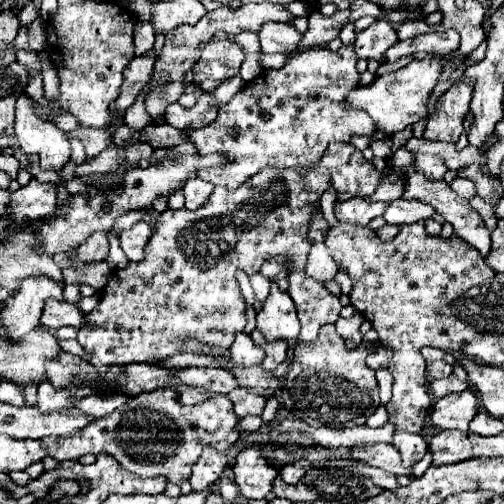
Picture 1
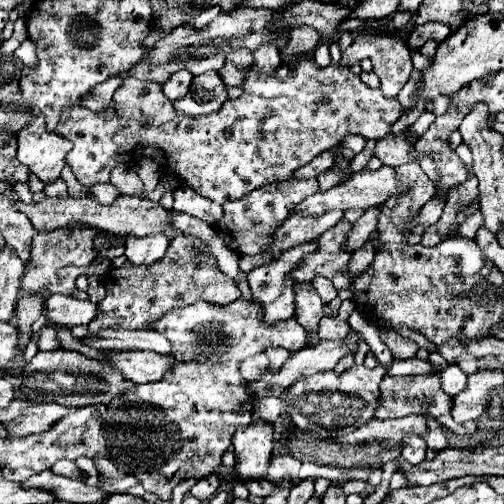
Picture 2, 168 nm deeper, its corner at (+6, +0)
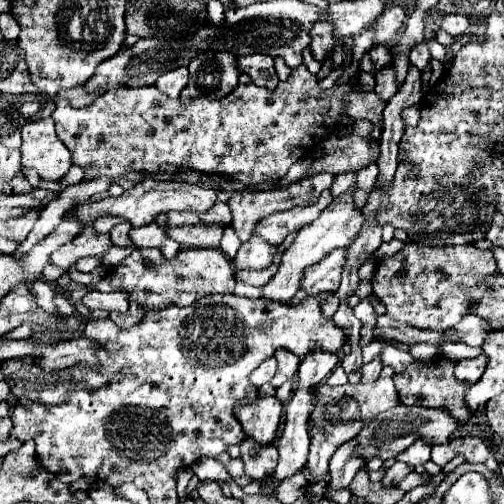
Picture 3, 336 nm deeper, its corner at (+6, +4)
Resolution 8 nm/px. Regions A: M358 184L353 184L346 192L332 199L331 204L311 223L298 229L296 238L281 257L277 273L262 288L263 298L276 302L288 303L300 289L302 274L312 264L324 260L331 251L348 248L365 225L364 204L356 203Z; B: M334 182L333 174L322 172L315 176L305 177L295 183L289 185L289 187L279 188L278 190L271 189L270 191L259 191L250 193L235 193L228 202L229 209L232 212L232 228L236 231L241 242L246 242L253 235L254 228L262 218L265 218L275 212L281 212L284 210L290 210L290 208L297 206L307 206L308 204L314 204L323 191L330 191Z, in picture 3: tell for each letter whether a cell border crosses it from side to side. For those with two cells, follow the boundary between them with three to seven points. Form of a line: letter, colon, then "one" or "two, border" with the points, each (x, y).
A: one
B: one

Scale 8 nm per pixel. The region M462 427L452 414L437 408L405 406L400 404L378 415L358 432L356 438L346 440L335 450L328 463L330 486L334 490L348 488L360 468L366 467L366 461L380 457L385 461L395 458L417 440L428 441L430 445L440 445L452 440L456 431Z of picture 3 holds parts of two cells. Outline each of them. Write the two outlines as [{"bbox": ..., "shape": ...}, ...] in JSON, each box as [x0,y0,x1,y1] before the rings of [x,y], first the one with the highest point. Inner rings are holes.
[{"bbox":[356,404,462,461],"shape":[[[400,404],[378,415],[358,432],[356,440],[360,441],[356,447],[356,453],[364,457],[365,461],[374,457],[380,457],[385,461],[395,458],[409,448],[417,440],[428,441],[430,445],[440,445],[452,440],[456,431],[462,427],[452,414],[437,408],[421,406],[405,406]]]},{"bbox":[328,438,366,490],"shape":[[[353,438],[340,444],[328,463],[330,486],[334,490],[348,488],[360,468],[366,467],[364,457],[356,453],[360,441]]]}]

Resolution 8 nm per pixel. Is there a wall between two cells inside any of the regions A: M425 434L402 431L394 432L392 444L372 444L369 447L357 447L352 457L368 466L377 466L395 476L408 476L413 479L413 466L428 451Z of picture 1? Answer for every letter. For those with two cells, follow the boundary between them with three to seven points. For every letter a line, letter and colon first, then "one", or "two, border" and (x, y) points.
A: two, border (391, 445), (399, 452), (401, 462), (411, 467)

